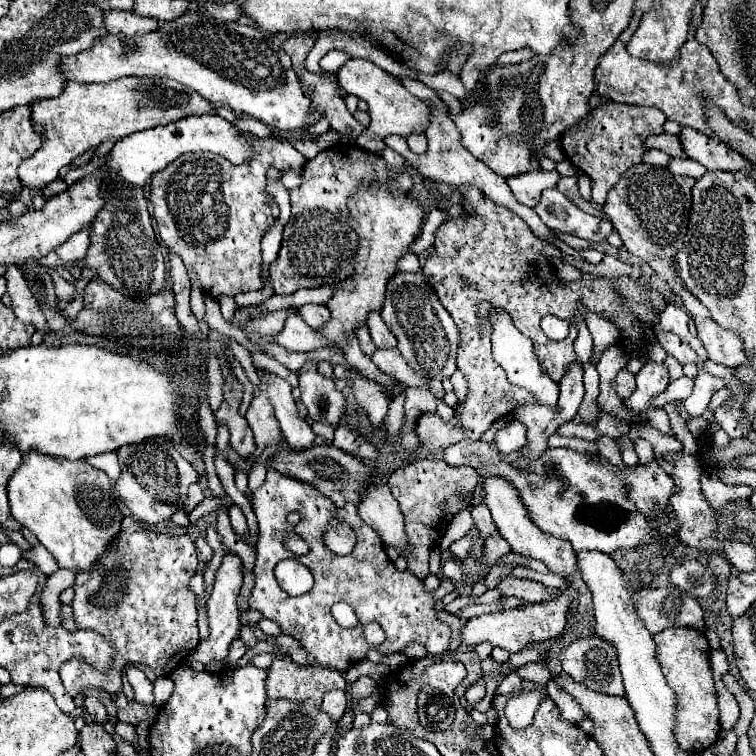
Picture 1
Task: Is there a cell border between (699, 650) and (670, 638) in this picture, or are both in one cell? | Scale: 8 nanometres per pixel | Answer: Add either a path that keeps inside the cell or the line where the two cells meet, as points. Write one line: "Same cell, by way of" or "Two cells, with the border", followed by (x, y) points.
Same cell, by way of (685, 641)

